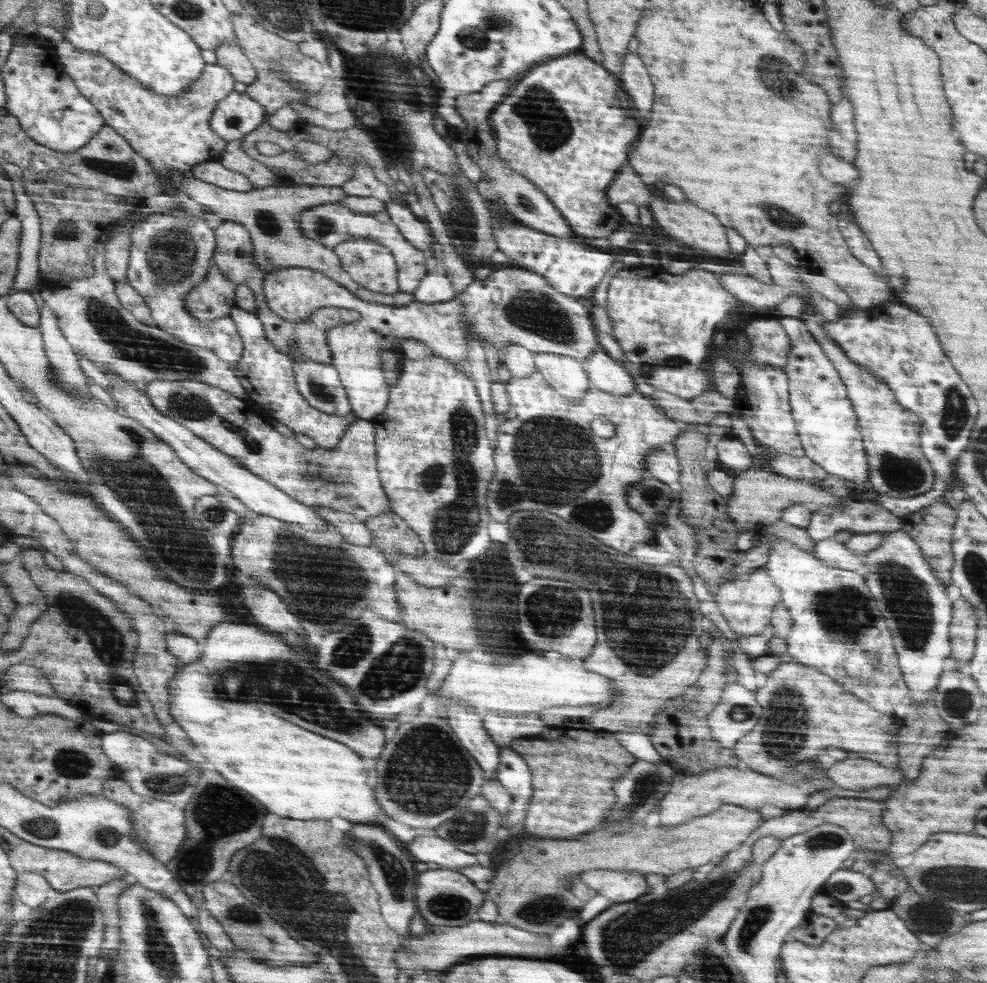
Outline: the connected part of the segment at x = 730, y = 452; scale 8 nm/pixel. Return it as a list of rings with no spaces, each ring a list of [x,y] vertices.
[[[738,438],[713,439],[718,462],[728,466],[734,473],[747,471],[756,466],[755,459],[749,455]]]

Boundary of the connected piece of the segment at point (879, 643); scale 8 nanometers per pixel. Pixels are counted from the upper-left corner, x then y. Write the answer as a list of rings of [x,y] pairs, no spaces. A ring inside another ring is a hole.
[[[760,527],[761,540],[772,541],[775,545],[769,550],[767,563],[763,566],[774,584],[780,589],[781,603],[787,606],[794,617],[794,626],[785,638],[786,653],[795,662],[804,666],[816,666],[820,672],[828,674],[835,682],[846,686],[846,690],[859,698],[868,698],[872,707],[886,714],[904,716],[904,706],[910,706],[910,694],[904,686],[902,672],[898,668],[896,652],[892,648],[892,635],[888,632],[887,619],[883,617],[878,603],[869,590],[864,576],[824,564],[815,555],[798,548],[795,544],[777,538]]]

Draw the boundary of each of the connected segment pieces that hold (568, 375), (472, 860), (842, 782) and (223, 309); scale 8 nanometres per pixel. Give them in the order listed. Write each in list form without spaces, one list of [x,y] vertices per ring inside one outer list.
[[[534,352],[533,357],[536,369],[564,398],[572,404],[584,398],[592,382],[580,361],[550,352]]]
[[[416,837],[406,848],[415,856],[416,861],[426,862],[434,867],[444,867],[458,871],[463,866],[476,866],[481,856],[465,853],[451,842],[434,837]]]
[[[860,757],[826,764],[824,774],[834,785],[852,791],[866,791],[875,786],[895,788],[904,784],[897,765],[884,766],[881,762]]]
[[[213,266],[206,273],[206,278],[185,296],[186,312],[202,325],[230,317],[232,308],[238,307],[234,297],[236,287],[229,278],[225,278],[218,266]]]

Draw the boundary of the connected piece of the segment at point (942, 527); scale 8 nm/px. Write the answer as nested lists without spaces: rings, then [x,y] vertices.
[[[944,498],[938,499],[936,502],[929,504],[918,510],[917,513],[907,514],[903,519],[901,530],[904,531],[923,552],[924,558],[929,562],[933,568],[933,573],[942,581],[947,587],[953,584],[951,581],[950,569],[953,565],[953,526],[956,522],[956,511],[944,501]]]

